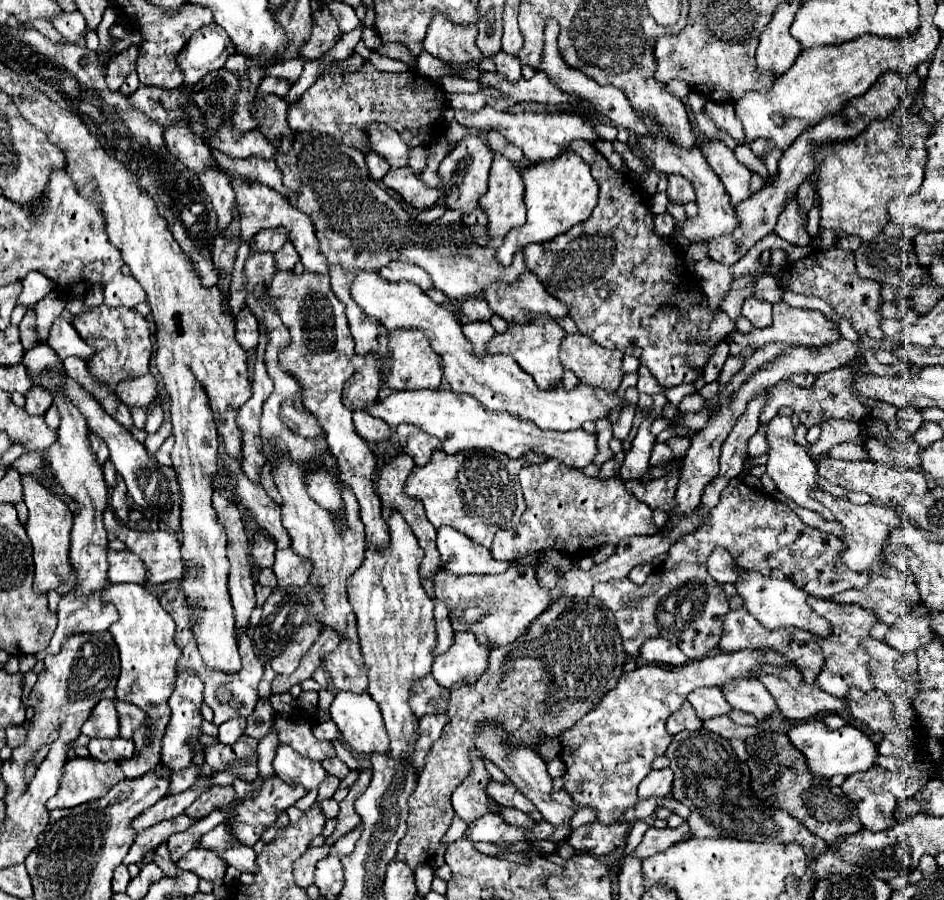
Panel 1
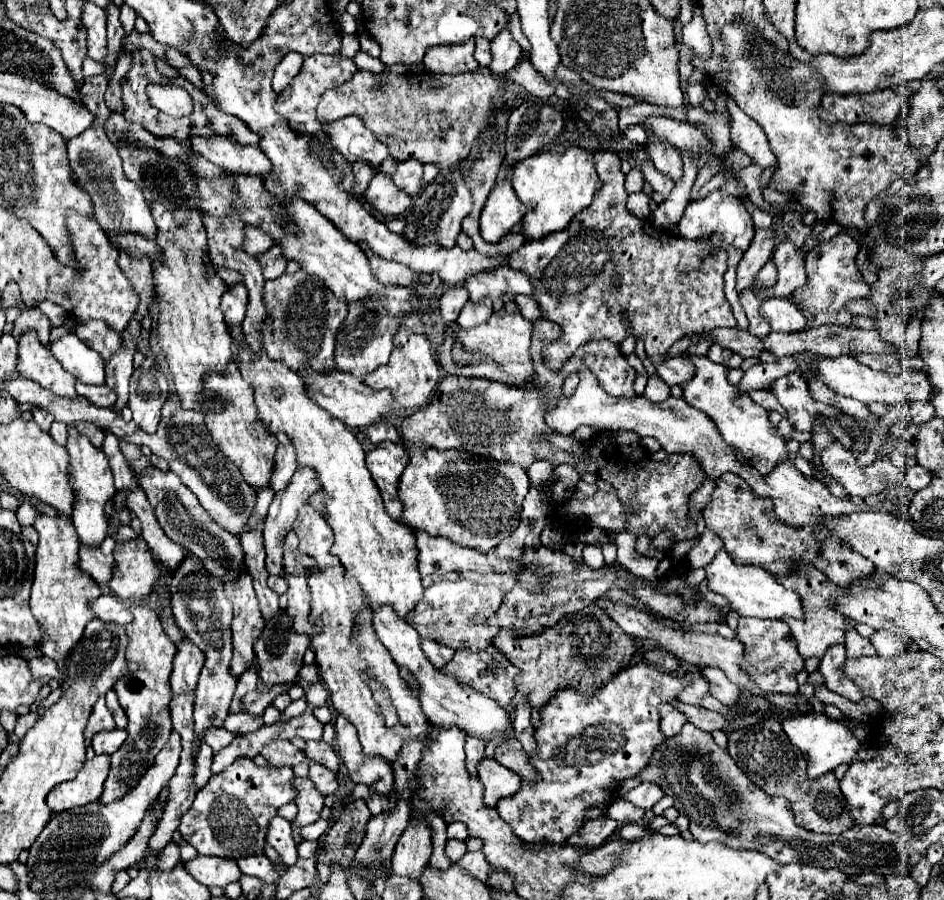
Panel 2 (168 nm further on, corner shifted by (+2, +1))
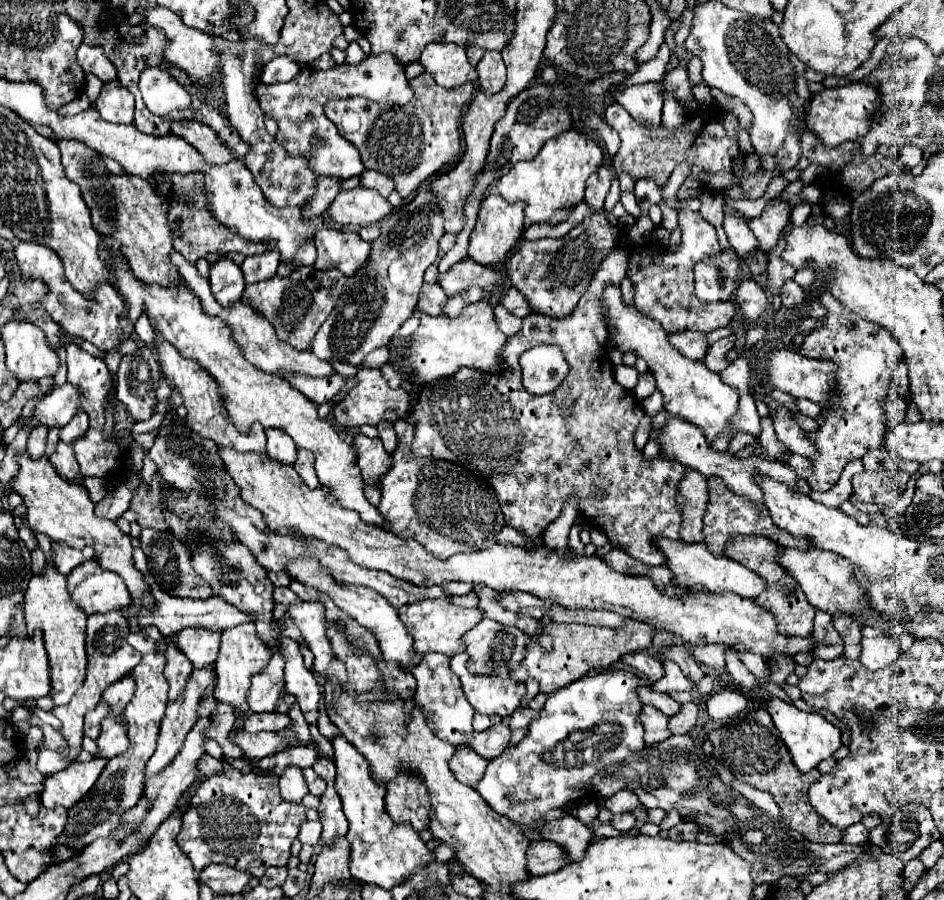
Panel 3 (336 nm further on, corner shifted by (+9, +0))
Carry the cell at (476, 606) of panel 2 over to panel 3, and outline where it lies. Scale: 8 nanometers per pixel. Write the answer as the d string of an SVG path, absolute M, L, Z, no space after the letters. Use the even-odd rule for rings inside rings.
M439 598L439 600L421 600L421 602L407 604L399 608L399 618L405 624L407 632L413 636L413 648L417 652L417 660L413 660L409 668L405 668L405 670L413 670L429 652L441 652L449 658L457 652L463 652L461 638L469 628L473 628L473 624L481 622L483 612L479 608L461 608L449 602L447 598Z

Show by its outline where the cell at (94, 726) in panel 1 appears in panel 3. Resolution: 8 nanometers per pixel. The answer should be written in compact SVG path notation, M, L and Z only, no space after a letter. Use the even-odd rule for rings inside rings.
M101 700L97 704L95 710L91 710L87 716L85 716L85 736L97 740L97 736L101 734L101 720L109 714L109 704L105 704L105 700Z

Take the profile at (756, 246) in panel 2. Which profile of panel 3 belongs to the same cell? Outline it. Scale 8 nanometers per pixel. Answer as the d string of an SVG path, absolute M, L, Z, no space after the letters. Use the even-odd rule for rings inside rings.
M773 198L769 200L761 216L749 220L749 228L759 240L759 248L763 252L769 252L777 246L781 230L785 228L785 224L789 224L789 216L791 216L791 204L787 200Z

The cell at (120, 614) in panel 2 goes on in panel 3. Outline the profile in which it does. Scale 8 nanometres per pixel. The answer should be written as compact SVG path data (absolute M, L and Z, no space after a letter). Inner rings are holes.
M141 548L135 550L139 556L135 556L135 564L137 568L145 574L145 580L149 582L151 586L151 594L153 598L157 600L157 608L153 610L141 610L139 612L139 626L155 626L159 628L159 632L163 636L171 636L175 632L181 632L183 628L219 628L219 630L227 630L227 628L233 628L237 624L245 624L245 622L253 622L253 616L251 614L245 614L241 612L239 608L233 608L229 604L225 604L225 600L219 600L219 596L211 596L207 600L191 600L191 598L175 598L175 596L169 596L167 592L161 592L159 586L155 584L153 576L149 574L147 570L147 564L145 564L145 554ZM139 560L139 562L137 562ZM143 560L143 562L141 562Z

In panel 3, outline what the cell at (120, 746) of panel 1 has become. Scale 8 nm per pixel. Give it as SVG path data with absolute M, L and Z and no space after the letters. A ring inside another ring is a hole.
M105 716L105 720L101 722L101 736L97 738L97 748L101 758L113 758L121 752L125 752L125 748L129 746L127 740L127 732L125 732L125 720L121 720L121 716Z

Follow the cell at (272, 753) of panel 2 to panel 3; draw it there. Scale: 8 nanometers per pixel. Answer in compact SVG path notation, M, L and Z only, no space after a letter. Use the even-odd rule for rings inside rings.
M239 728L233 736L233 742L243 750L245 758L249 760L257 760L257 758L265 758L271 756L279 750L279 742L281 742L281 734L273 734L273 732L257 732L257 734L249 734L243 728Z

